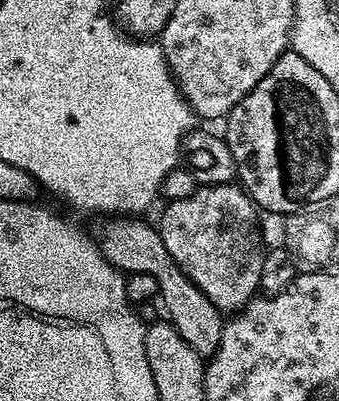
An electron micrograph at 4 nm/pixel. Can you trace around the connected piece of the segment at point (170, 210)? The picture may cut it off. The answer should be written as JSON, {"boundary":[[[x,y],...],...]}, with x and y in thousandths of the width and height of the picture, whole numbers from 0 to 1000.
{"boundary":[[[711,459],[602,461],[572,474],[549,496],[519,496],[487,514],[478,554],[463,554],[466,584],[484,596],[484,616],[496,616],[496,636],[519,646],[519,656],[637,756],[637,766],[658,776],[699,776],[764,728],[767,666],[773,663],[773,581],[761,574],[761,539],[767,524],[749,499],[726,484]]]}

